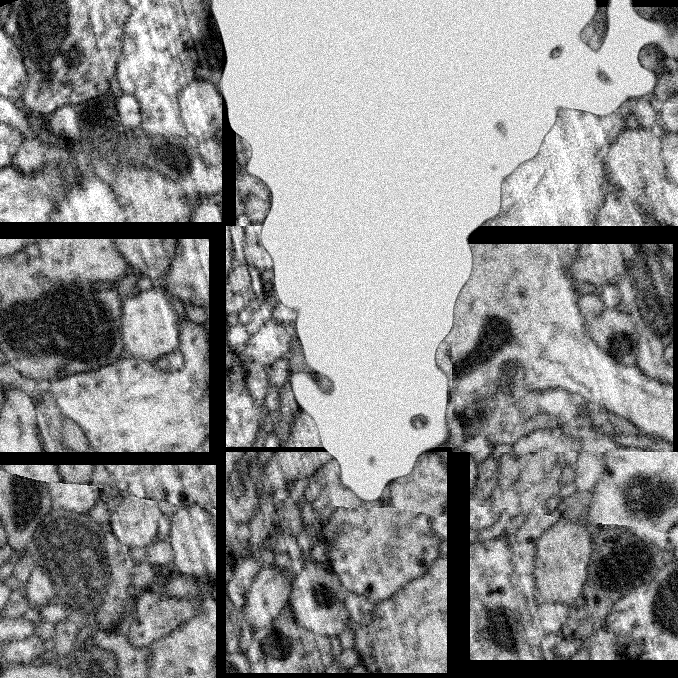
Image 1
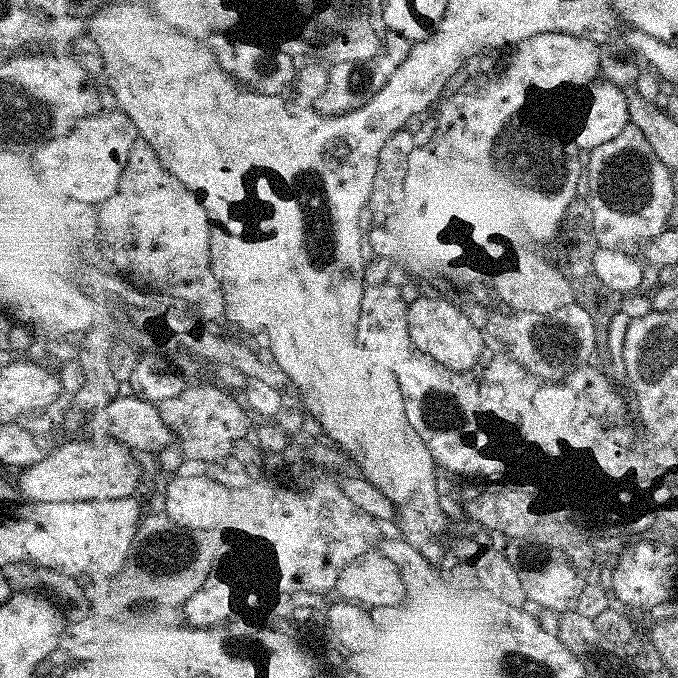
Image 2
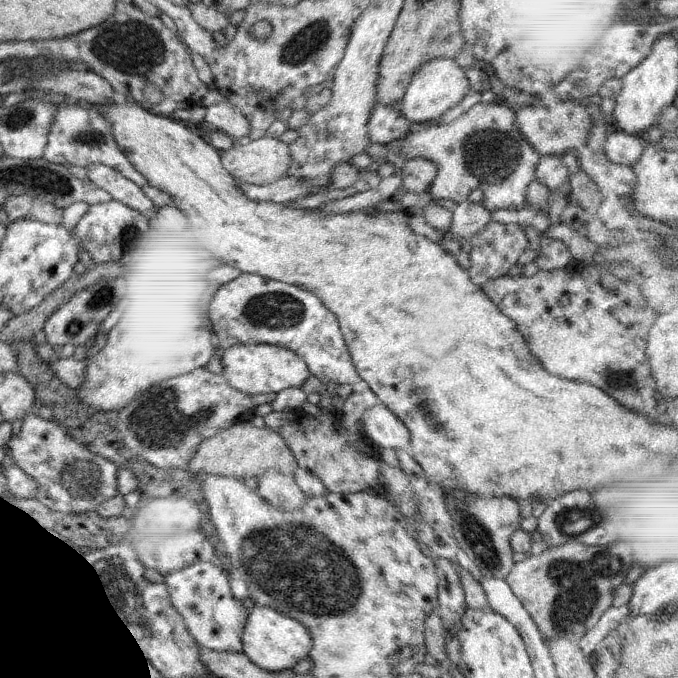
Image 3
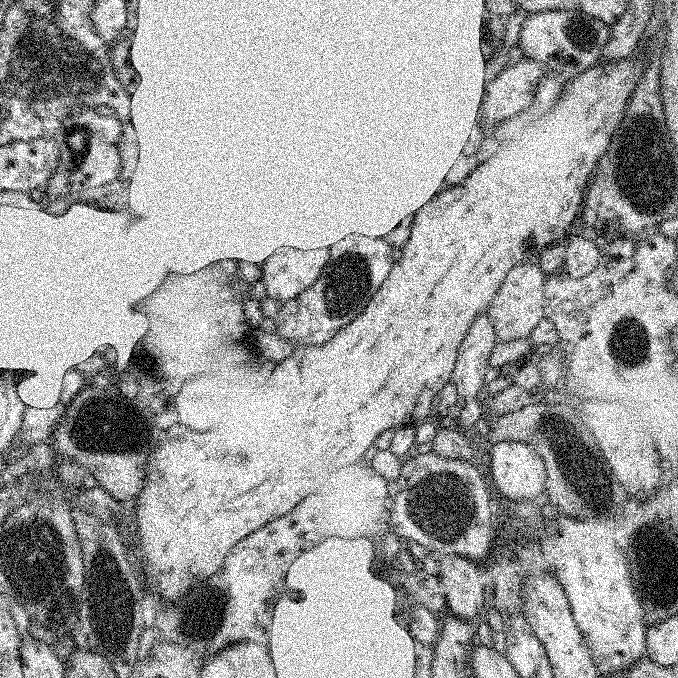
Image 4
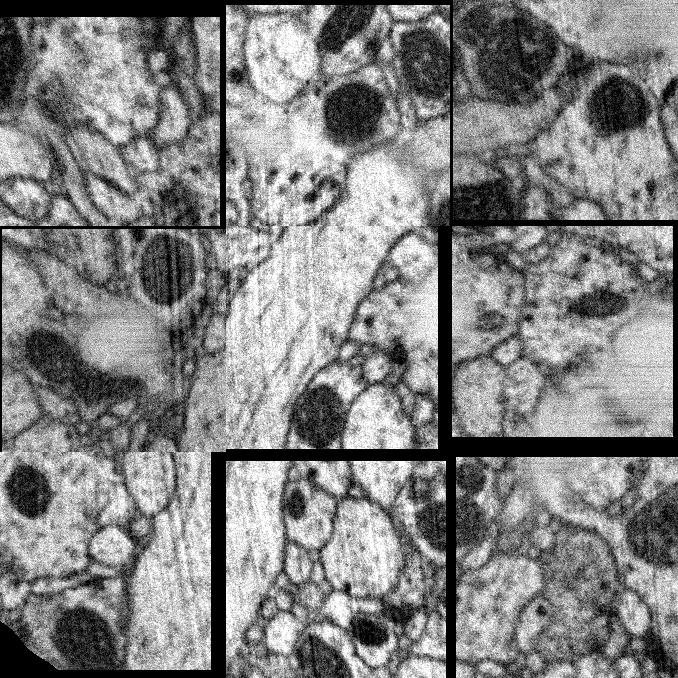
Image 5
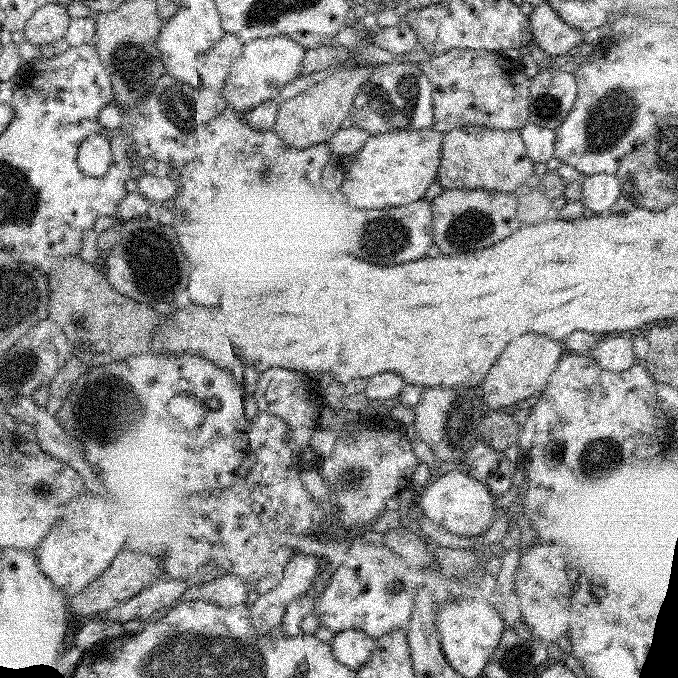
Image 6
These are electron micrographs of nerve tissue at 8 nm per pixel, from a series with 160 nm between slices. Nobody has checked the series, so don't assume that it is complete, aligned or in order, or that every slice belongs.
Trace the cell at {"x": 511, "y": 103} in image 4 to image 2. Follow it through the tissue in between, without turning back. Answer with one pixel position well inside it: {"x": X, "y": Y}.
{"x": 497, "y": 573}

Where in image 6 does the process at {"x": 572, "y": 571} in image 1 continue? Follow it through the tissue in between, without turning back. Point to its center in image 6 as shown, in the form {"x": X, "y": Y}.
{"x": 315, "y": 114}

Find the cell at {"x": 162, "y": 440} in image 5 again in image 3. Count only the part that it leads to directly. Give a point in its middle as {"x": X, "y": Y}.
{"x": 262, "y": 162}

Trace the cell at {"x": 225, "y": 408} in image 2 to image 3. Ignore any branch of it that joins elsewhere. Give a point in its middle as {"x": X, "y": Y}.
{"x": 483, "y": 149}

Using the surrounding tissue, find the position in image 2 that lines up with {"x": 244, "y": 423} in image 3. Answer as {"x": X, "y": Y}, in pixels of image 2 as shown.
{"x": 494, "y": 303}

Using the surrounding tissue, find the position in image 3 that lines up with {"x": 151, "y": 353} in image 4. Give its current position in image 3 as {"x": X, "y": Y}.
{"x": 379, "y": 474}

